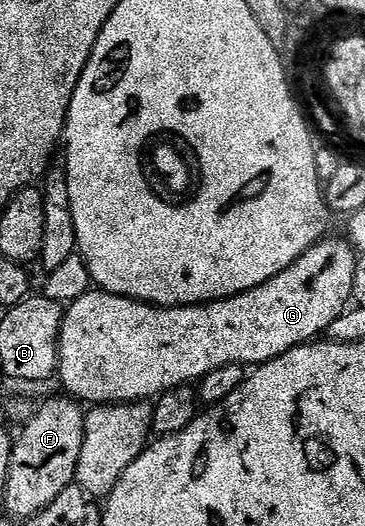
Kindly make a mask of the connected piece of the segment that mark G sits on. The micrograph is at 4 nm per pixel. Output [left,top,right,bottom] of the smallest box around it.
[57,238,349,405]

